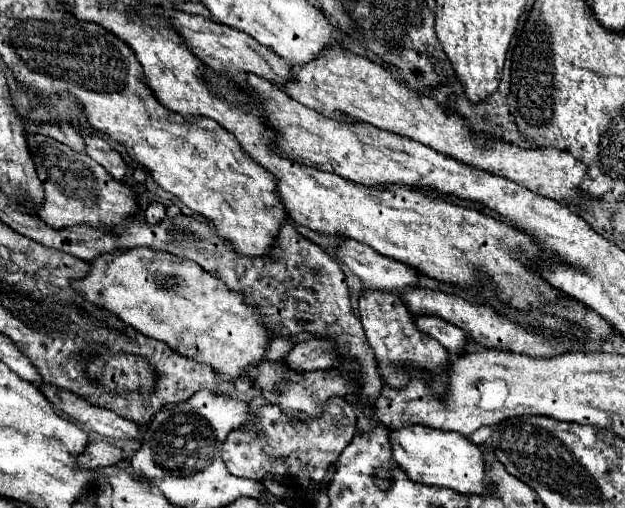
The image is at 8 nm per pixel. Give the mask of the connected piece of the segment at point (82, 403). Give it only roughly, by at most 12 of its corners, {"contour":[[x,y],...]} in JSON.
{"contour":[[43,381],[55,409],[107,439],[137,439],[137,423]]}

